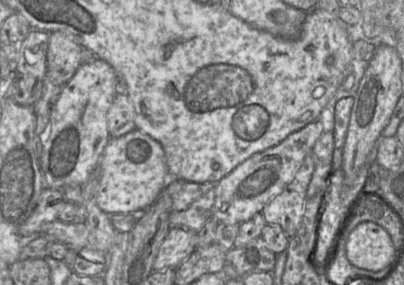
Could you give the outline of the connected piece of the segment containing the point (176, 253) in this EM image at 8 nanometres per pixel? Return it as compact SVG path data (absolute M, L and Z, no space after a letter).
M179 227L170 228L158 249L153 269L176 269L196 249L196 233Z

